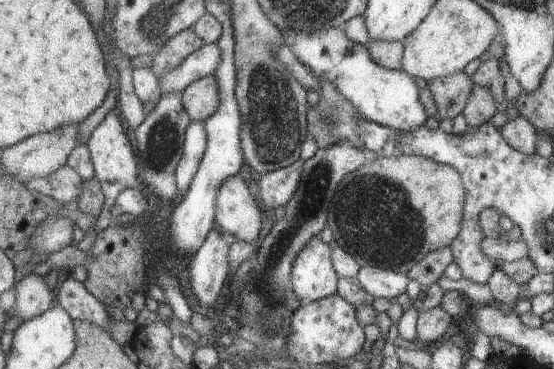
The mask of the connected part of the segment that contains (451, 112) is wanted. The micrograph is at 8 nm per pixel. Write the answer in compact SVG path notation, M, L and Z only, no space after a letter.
M463 71L431 79L426 83L427 90L433 98L433 104L436 104L438 120L453 119L457 114L462 113L467 104L467 98L471 94L471 88L475 86L471 76Z

